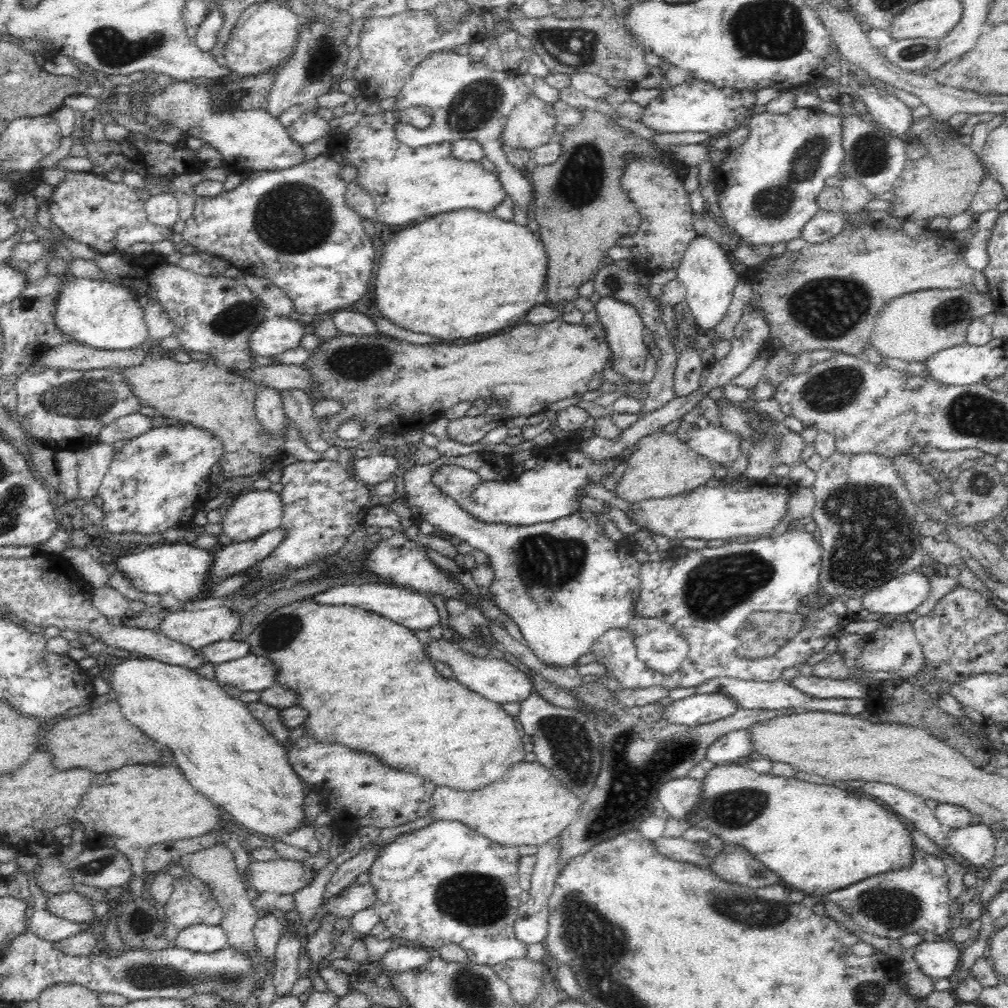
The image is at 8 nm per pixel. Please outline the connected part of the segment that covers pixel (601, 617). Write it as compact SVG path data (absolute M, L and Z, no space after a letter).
M478 451L459 457L440 455L430 464L414 465L404 472L405 505L410 508L412 519L428 521L435 528L458 536L461 542L467 542L471 548L482 550L489 558L488 564L494 572L494 580L488 588L490 601L506 613L518 626L526 647L546 664L552 666L575 666L576 660L591 652L592 646L607 632L614 628L627 628L635 638L639 657L648 668L672 674L680 668L687 658L689 645L684 636L672 624L658 618L644 618L636 615L634 606L640 596L640 569L642 564L636 560L632 537L624 535L619 541L613 541L605 533L598 533L597 515L590 510L582 510L573 515L547 523L536 523L530 526L512 526L511 524L494 524L480 522L469 512L458 506L458 503L446 496L431 478L442 465L456 465L474 472L476 479L482 481L508 481L512 475L508 468L515 468L511 456L502 453Z

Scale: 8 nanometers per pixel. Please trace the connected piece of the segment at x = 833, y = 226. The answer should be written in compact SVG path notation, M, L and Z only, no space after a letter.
M818 210L817 213L802 228L801 238L808 245L822 244L830 238L836 238L846 227L842 212L826 212Z

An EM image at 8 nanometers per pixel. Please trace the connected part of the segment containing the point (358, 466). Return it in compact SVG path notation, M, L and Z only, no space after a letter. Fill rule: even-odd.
M381 452L361 453L356 456L353 470L357 480L374 486L394 475L394 471L400 466L400 463L401 459L398 457Z

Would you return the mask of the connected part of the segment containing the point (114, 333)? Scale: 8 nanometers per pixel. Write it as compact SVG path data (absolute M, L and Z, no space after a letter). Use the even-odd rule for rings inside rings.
M70 279L59 286L55 314L56 328L74 342L102 350L128 350L140 346L154 347L169 352L183 350L180 341L170 335L162 340L151 340L138 295L123 284L92 280Z

